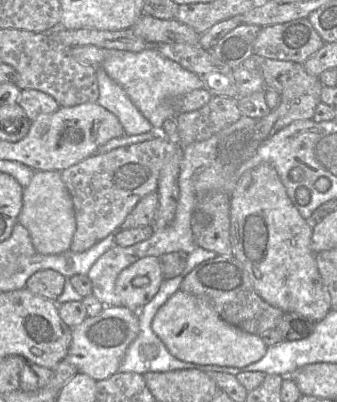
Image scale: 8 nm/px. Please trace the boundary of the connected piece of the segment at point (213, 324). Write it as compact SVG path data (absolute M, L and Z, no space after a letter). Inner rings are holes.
M181 290L157 311L152 330L174 357L193 364L242 368L261 360L268 348L259 335L224 321L207 298Z

